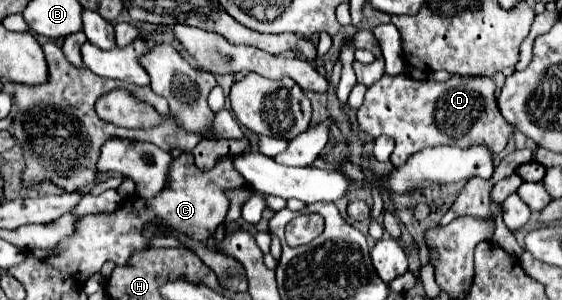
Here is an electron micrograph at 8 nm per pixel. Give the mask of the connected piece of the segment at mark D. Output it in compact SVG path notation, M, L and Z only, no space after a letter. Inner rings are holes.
M406 73L384 75L366 91L364 105L356 113L360 131L370 137L392 137L396 147L392 163L404 163L414 151L434 145L490 143L494 153L500 153L514 127L502 117L496 101L496 83L490 77L452 75L446 81L416 81Z

